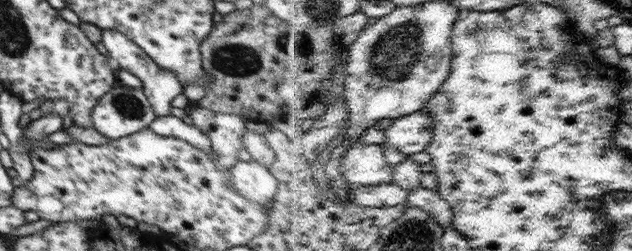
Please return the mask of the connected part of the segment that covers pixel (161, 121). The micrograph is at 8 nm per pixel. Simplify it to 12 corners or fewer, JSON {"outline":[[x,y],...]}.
{"outline":[[171,114],[156,116],[148,127],[159,136],[180,138],[213,153],[211,139]]}

